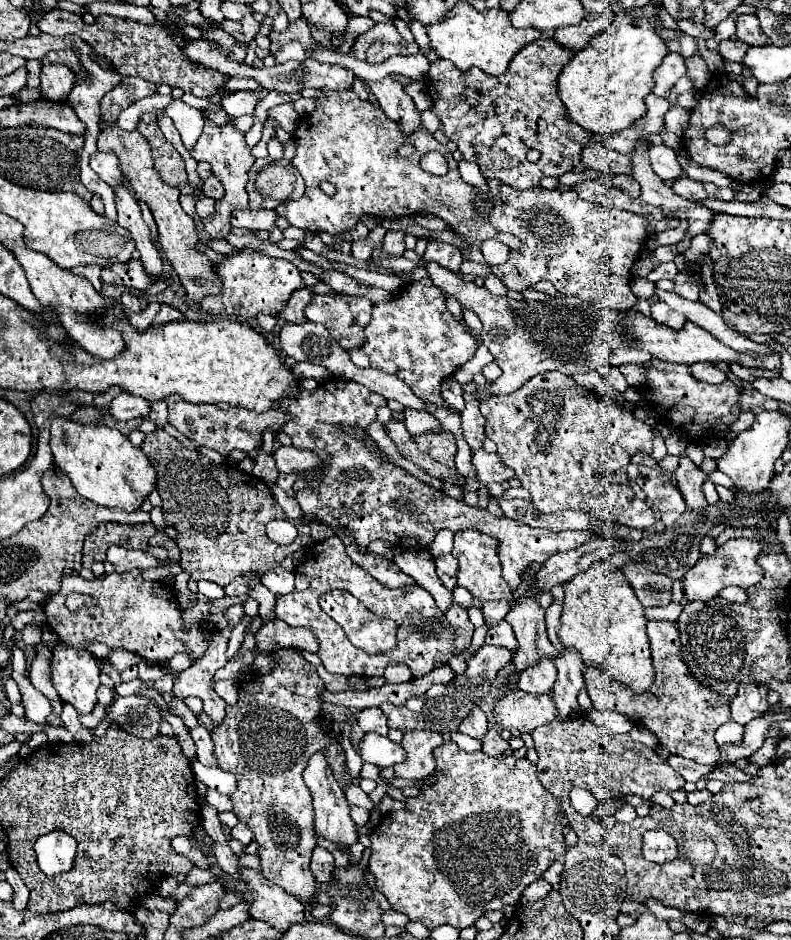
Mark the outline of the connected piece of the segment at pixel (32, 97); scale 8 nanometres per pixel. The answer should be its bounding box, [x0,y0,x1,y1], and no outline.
[15,89,43,103]

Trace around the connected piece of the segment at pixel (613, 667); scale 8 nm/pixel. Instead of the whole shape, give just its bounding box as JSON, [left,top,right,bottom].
[559,561,655,691]

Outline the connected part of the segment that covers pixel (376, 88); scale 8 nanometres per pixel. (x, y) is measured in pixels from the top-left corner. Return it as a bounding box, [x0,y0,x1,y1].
[369,81,421,135]

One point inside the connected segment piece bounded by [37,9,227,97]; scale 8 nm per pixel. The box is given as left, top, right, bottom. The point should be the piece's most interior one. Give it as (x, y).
(147, 51)

